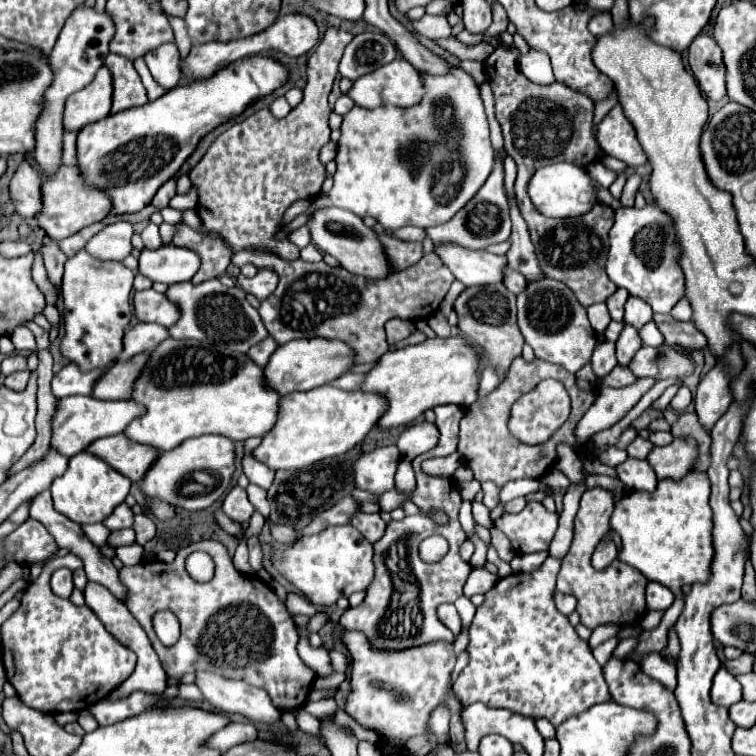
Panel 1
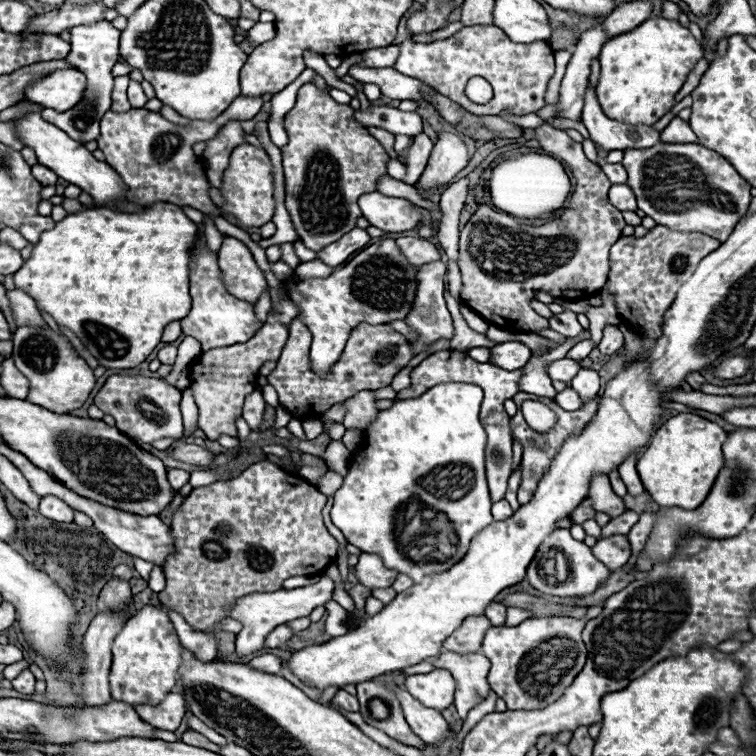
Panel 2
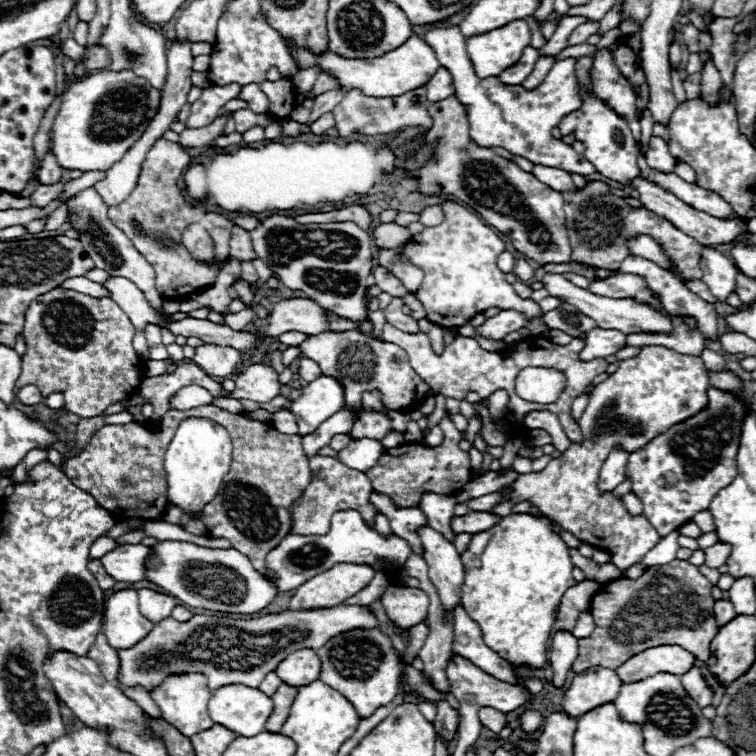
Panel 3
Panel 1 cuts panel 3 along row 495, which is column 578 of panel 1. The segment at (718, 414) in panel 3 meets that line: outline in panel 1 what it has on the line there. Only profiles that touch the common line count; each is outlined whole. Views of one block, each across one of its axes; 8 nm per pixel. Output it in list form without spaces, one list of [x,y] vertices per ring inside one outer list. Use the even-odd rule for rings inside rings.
[[[548,556],[538,570],[514,572],[500,578],[486,600],[476,608],[470,624],[470,662],[454,682],[462,706],[484,702],[490,708],[508,708],[528,718],[546,718],[560,726],[594,704],[610,702],[602,666],[564,614],[556,610],[556,574],[560,558]]]

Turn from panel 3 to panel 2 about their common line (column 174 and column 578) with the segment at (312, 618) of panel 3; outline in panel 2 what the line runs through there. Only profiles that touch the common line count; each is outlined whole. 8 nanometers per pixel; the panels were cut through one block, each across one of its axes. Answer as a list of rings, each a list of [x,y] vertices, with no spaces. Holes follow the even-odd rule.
[[[564,616],[528,618],[518,626],[496,626],[486,632],[482,654],[492,662],[488,682],[492,690],[508,704],[508,710],[544,708],[562,696],[564,688],[572,684],[586,662],[586,646],[582,642],[584,624],[586,620]],[[556,636],[558,648],[552,650],[550,640]]]

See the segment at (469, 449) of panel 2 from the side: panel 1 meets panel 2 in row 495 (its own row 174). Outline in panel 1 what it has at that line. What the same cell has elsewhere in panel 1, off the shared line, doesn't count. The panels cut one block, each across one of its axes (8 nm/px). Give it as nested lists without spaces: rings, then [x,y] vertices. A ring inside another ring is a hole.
[[[448,62],[448,74],[434,76],[428,72],[420,72],[420,80],[424,86],[424,98],[412,108],[398,106],[380,106],[374,110],[354,106],[342,122],[342,136],[338,140],[336,164],[338,170],[334,174],[334,186],[322,200],[312,200],[312,206],[285,225],[276,235],[278,240],[290,232],[300,228],[314,210],[324,206],[336,206],[358,214],[360,218],[372,216],[384,228],[402,228],[402,226],[418,226],[430,228],[448,222],[486,182],[488,174],[494,166],[494,148],[488,138],[488,120],[484,114],[484,104],[480,98],[480,88],[476,80],[464,72],[460,66]]]

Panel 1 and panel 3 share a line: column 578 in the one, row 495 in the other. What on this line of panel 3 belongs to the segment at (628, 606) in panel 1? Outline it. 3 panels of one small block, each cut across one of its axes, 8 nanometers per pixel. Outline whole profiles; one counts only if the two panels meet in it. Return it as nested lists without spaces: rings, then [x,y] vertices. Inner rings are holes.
[[[644,346],[636,358],[620,360],[620,368],[592,390],[590,402],[580,418],[584,444],[572,444],[542,472],[520,474],[506,486],[510,488],[510,498],[498,502],[490,512],[508,516],[514,504],[530,500],[542,514],[558,522],[578,540],[610,552],[620,574],[626,576],[626,570],[632,564],[640,564],[662,536],[650,526],[646,516],[630,516],[622,498],[598,490],[600,468],[616,444],[628,452],[636,452],[670,426],[706,408],[708,386],[710,376],[698,356],[678,354],[664,346]]]

